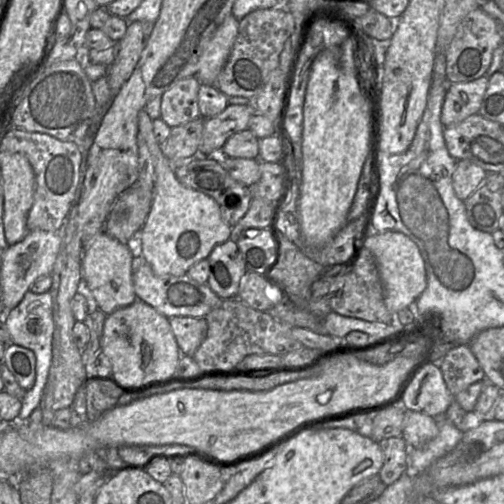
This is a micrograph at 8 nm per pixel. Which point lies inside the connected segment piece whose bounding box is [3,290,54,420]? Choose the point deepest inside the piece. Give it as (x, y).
(30, 324)

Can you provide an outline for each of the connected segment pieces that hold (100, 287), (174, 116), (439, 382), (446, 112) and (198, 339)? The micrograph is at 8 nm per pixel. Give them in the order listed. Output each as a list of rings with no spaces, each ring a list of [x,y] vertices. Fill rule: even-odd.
[[[105,232],[96,233],[84,243],[81,278],[94,297],[98,308],[106,315],[131,305],[137,299],[132,281],[132,259],[133,254],[129,246]]]
[[[196,76],[179,80],[161,96],[161,116],[170,128],[186,124],[201,116],[198,91],[201,82]]]
[[[431,361],[415,375],[404,394],[401,406],[441,418],[454,400],[455,397],[448,390],[438,363]]]
[[[482,76],[470,82],[449,83],[441,112],[444,127],[478,114],[489,78]]]
[[[176,316],[170,318],[169,323],[182,355],[192,357],[207,335],[205,319]]]

